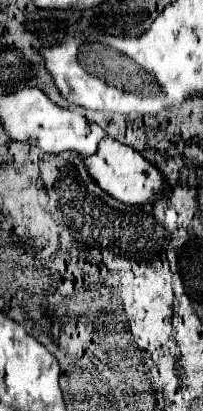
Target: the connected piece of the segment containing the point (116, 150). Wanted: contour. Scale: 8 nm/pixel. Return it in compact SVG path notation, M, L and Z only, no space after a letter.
M106 137L102 141L102 145L94 157L86 157L86 167L88 167L88 173L96 179L96 183L106 193L110 193L112 197L116 197L118 201L122 201L126 205L134 205L134 207L156 205L158 201L172 195L172 187L166 183L166 177L154 163L146 161L138 151L134 151L128 145L118 143L112 137Z

